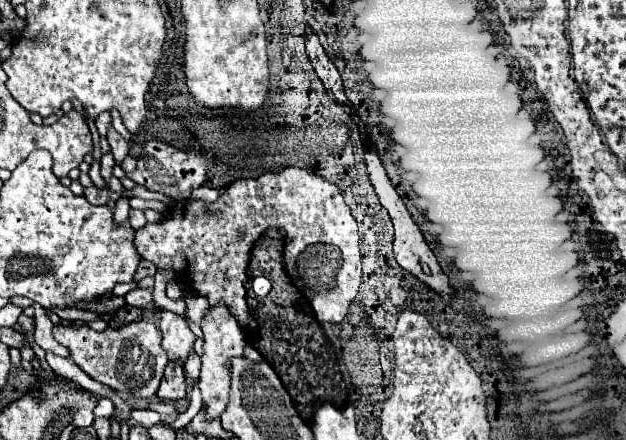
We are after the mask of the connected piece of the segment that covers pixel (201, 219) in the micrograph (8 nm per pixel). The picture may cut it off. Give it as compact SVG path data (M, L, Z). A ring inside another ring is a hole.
M291 166L259 178L235 180L211 204L193 198L173 202L161 222L145 224L135 232L135 248L157 268L175 270L181 284L191 294L207 298L209 306L223 302L249 338L259 324L249 312L243 284L249 280L251 246L269 230L285 232L285 272L309 300L317 320L341 324L361 284L361 236L341 190L307 170Z

